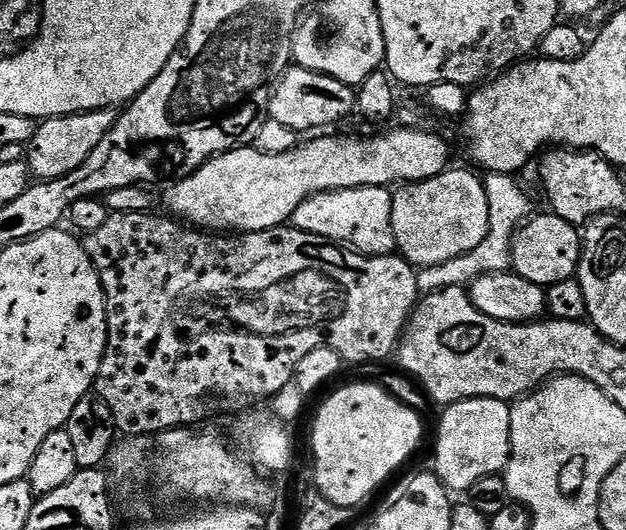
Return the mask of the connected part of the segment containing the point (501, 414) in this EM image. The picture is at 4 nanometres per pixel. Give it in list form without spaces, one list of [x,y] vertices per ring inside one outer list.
[[[468,398],[449,405],[438,424],[438,437],[434,440],[433,471],[451,493],[469,493],[480,478],[505,473],[510,461],[512,442],[511,405],[496,398]]]

